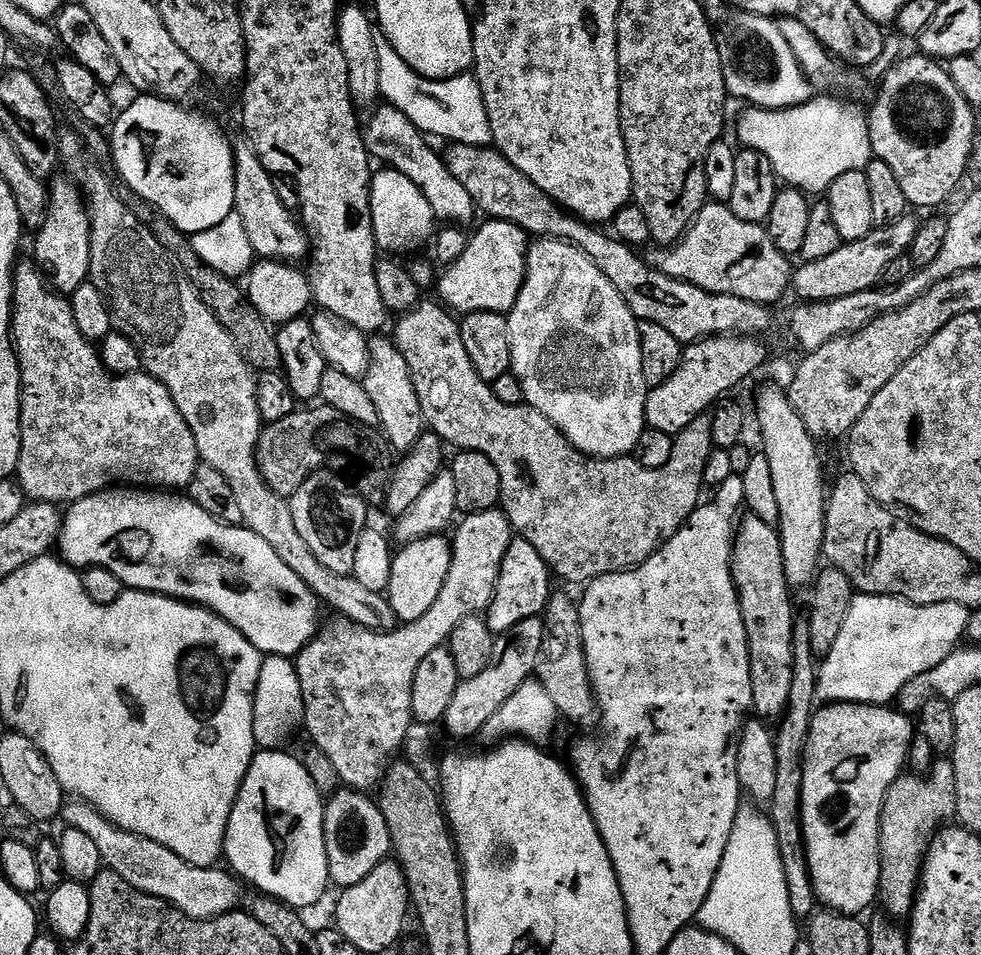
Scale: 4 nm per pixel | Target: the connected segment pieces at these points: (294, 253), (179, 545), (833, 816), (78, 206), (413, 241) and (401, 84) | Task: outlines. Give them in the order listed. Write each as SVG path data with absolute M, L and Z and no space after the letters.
M247 142L237 143L234 148L236 169L234 170L234 211L242 218L242 226L250 238L250 246L256 251L257 257L265 260L281 262L300 262L309 255L310 241L301 221L293 212L286 210L282 202L278 202L276 180L271 172L262 166L258 154Z
M128 486L123 490L95 492L93 496L77 500L63 513L58 552L65 564L71 564L77 570L105 568L118 574L125 589L170 596L209 608L237 628L264 656L295 658L322 627L319 598L298 574L294 574L294 570L290 570L290 566L286 566L286 562L282 562L282 558L278 558L278 554L274 554L270 542L258 538L258 534L249 528L221 524L184 494Z
M825 703L817 707L812 716L812 725L808 731L808 745L804 751L804 773L802 774L802 802L800 803L800 829L804 835L804 849L812 875L813 890L817 901L825 909L842 912L846 916L859 917L873 903L877 903L880 894L880 815L886 798L886 790L894 786L894 782L905 771L908 762L908 751L914 735L912 724L905 713L892 706L856 703Z
M53 179L48 194L48 217L35 233L35 263L44 273L53 292L71 298L78 286L89 283L90 277L90 228L86 211L86 197L75 179Z
M387 166L381 167L372 177L370 218L374 226L376 247L384 254L416 252L424 243L425 247L433 239L438 228L434 210L430 210L430 202L426 202L422 190L418 190L418 186L414 186L406 174Z
M379 30L374 34L374 46L378 54L380 95L391 107L406 114L415 128L432 138L441 136L444 142L473 144L479 148L492 144L490 118L486 114L486 102L475 75L452 76L449 80L427 80L400 57L398 50L394 50L394 46Z

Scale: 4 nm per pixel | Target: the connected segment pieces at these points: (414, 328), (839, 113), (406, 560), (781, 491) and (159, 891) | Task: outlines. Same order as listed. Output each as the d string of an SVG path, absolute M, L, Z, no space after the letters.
M428 298L421 299L420 303L412 311L403 313L397 319L400 321L397 322L396 333L394 333L398 350L402 354L402 358L406 358L406 366L410 366L410 378L414 382L414 390L418 394L418 402L422 402L422 410L424 411L427 427L439 434L441 441L445 445L451 446L453 444L453 449L466 452L481 452L486 454L486 458L490 458L490 462L494 462L494 466L498 466L498 478L502 478L500 504L502 505L503 512L508 516L509 522L512 523L513 533L519 539L530 542L530 546L534 546L534 550L538 550L538 554L542 554L542 558L548 564L548 567L552 569L559 579L561 576L562 579L569 580L572 584L584 586L593 580L597 580L599 576L605 576L611 572L626 572L630 568L637 568L639 564L650 559L663 544L670 542L670 538L674 538L674 534L678 534L678 530L682 530L682 526L696 513L697 508L702 503L700 488L703 489L705 487L704 471L706 470L706 462L714 450L712 421L707 415L697 416L694 422L690 422L690 426L686 426L686 430L682 430L674 437L674 454L670 454L670 462L666 462L666 466L662 466L658 470L642 467L631 455L615 456L612 460L589 458L572 446L570 441L554 426L554 422L550 422L550 418L546 418L546 414L529 408L527 403L519 404L518 406L506 406L502 402L498 402L498 398L494 398L491 383L478 378L478 374L470 362L470 354L466 354L466 346L462 346L460 320L449 309L445 308L443 303L437 302L435 299L433 300L428 300Z
M820 94L811 100L807 100L804 104L779 110L749 107L744 110L748 112L742 113L740 121L736 124L736 136L741 140L741 145L744 148L749 148L766 158L770 158L770 166L774 166L777 177L785 185L798 188L805 194L813 194L812 192L820 192L816 194L827 193L830 185L838 178L842 178L842 174L862 172L874 159L867 115L863 111L860 113L854 105L843 104L842 101L835 100L832 96L835 95Z
M444 534L415 540L393 555L386 595L397 621L413 624L422 618L422 614L426 614L426 610L430 610L430 606L434 606L434 602L438 602L442 586L446 586L446 574L450 574L451 561L452 541Z
M764 388L756 396L756 420L760 423L760 440L764 443L762 454L770 462L770 475L774 477L774 494L778 498L778 514L780 522L780 545L786 570L786 582L789 589L807 589L816 579L816 573L822 564L824 551L824 513L826 511L826 480L824 484L824 468L820 465L818 441L806 430L804 423L798 418L798 412L788 401L787 391L781 388Z
M79 798L69 799L65 803L62 820L65 820L64 824L67 827L80 830L95 843L101 865L107 871L118 874L118 878L126 878L126 882L130 882L134 890L142 890L142 894L162 898L190 918L212 920L216 916L237 911L241 907L241 881L223 867L220 869L220 866L210 868L194 866L186 862L186 858L178 858L174 850L166 850L162 842L154 842L150 838L142 838L138 834L122 830L97 812L92 804Z

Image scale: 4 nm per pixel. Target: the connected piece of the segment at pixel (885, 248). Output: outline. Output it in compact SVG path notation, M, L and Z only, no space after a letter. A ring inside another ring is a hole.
M906 215L890 226L873 227L872 232L866 234L866 238L858 238L858 242L841 243L840 248L834 250L834 254L821 258L819 262L801 263L792 274L791 295L796 295L800 302L819 302L837 300L850 294L862 294L877 287L884 275L884 268L890 266L894 258L905 255L914 242L918 227L918 220L914 216Z

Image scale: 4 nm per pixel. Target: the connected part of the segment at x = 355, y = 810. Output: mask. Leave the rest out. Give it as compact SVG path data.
M347 786L331 793L324 806L324 841L328 859L328 878L343 890L362 882L374 866L389 859L393 851L392 835L386 826L379 803L371 795Z

